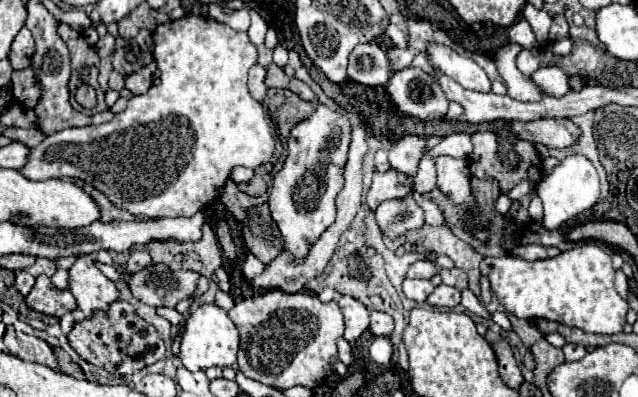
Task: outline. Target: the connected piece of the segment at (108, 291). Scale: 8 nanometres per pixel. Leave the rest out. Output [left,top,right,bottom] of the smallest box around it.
[70,255,120,317]

